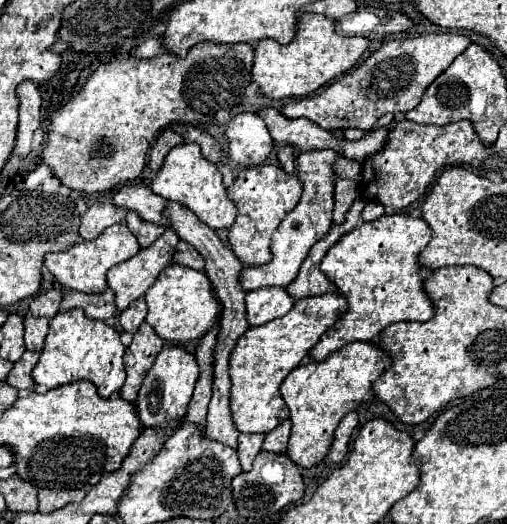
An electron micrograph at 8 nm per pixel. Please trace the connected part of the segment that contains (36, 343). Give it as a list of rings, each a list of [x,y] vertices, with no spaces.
[[[27,315],[25,317],[25,347],[31,351],[43,351],[47,331],[49,331],[49,319]]]

